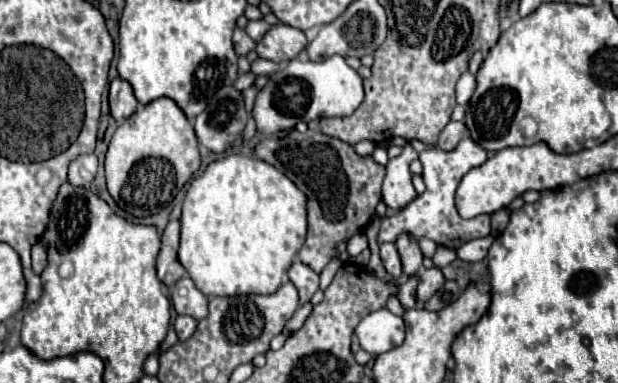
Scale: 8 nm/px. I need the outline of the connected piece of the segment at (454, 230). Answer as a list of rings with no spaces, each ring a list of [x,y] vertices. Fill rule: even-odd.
[[[462,138],[458,142],[458,146],[450,152],[434,148],[434,150],[424,150],[420,152],[420,162],[424,166],[424,184],[426,190],[422,194],[418,194],[410,204],[406,204],[404,208],[400,208],[394,216],[388,216],[382,220],[382,228],[378,234],[378,242],[396,242],[396,238],[400,234],[410,234],[416,240],[426,236],[432,242],[436,242],[438,246],[446,246],[446,248],[460,248],[462,244],[476,240],[476,238],[484,238],[490,234],[490,216],[476,216],[472,220],[464,220],[460,218],[456,206],[454,206],[454,194],[456,188],[460,184],[460,178],[474,166],[484,164],[488,158],[488,152],[478,146],[472,138]]]

